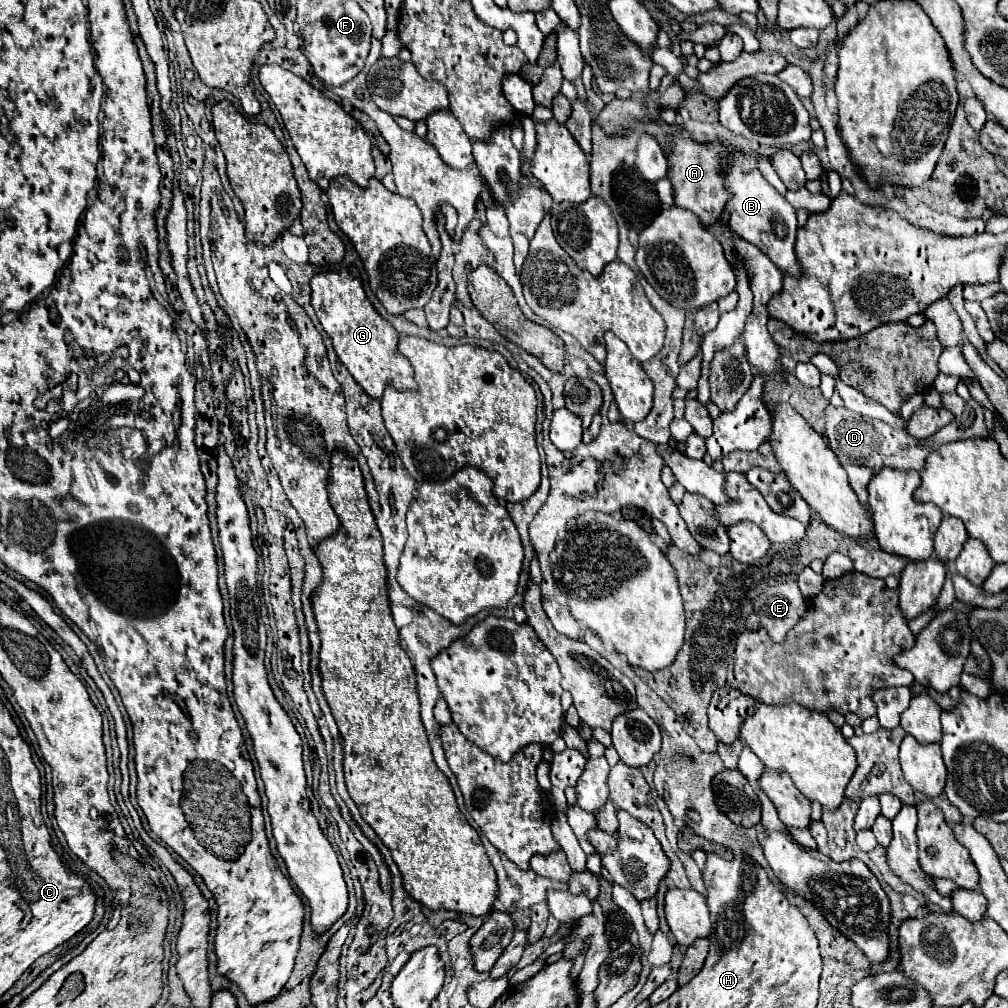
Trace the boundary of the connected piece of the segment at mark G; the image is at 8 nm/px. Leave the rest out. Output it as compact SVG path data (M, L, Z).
M355 269L325 271L313 275L311 305L325 333L331 337L341 363L349 369L353 379L363 387L363 391L371 399L381 399L387 385L393 385L397 391L417 387L409 359L397 349L399 337L395 327L373 309Z

